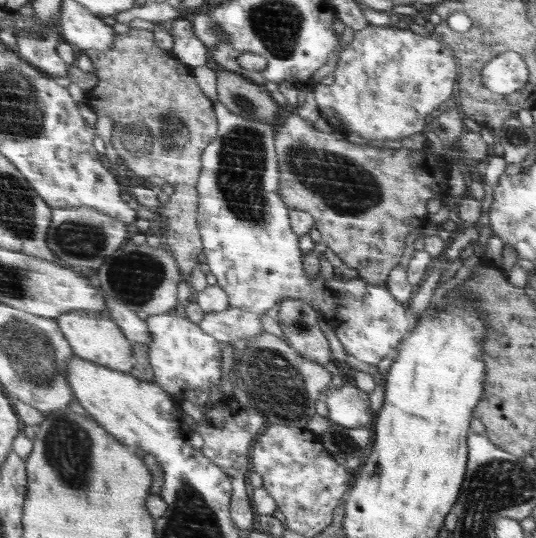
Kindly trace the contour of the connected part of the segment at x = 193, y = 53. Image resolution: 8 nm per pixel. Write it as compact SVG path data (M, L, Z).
M179 17L172 22L173 46L172 54L185 66L195 69L205 66L207 63L207 52L204 43L194 35L192 23Z

